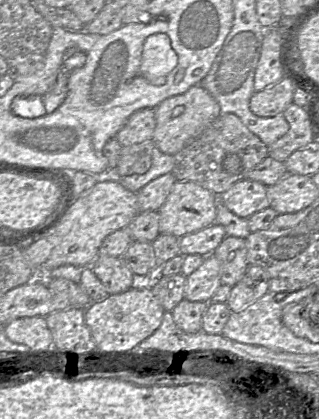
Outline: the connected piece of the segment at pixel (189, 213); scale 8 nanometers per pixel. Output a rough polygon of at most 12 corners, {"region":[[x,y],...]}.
{"region":[[176,181],[159,233],[182,237],[216,222],[217,195]]}

